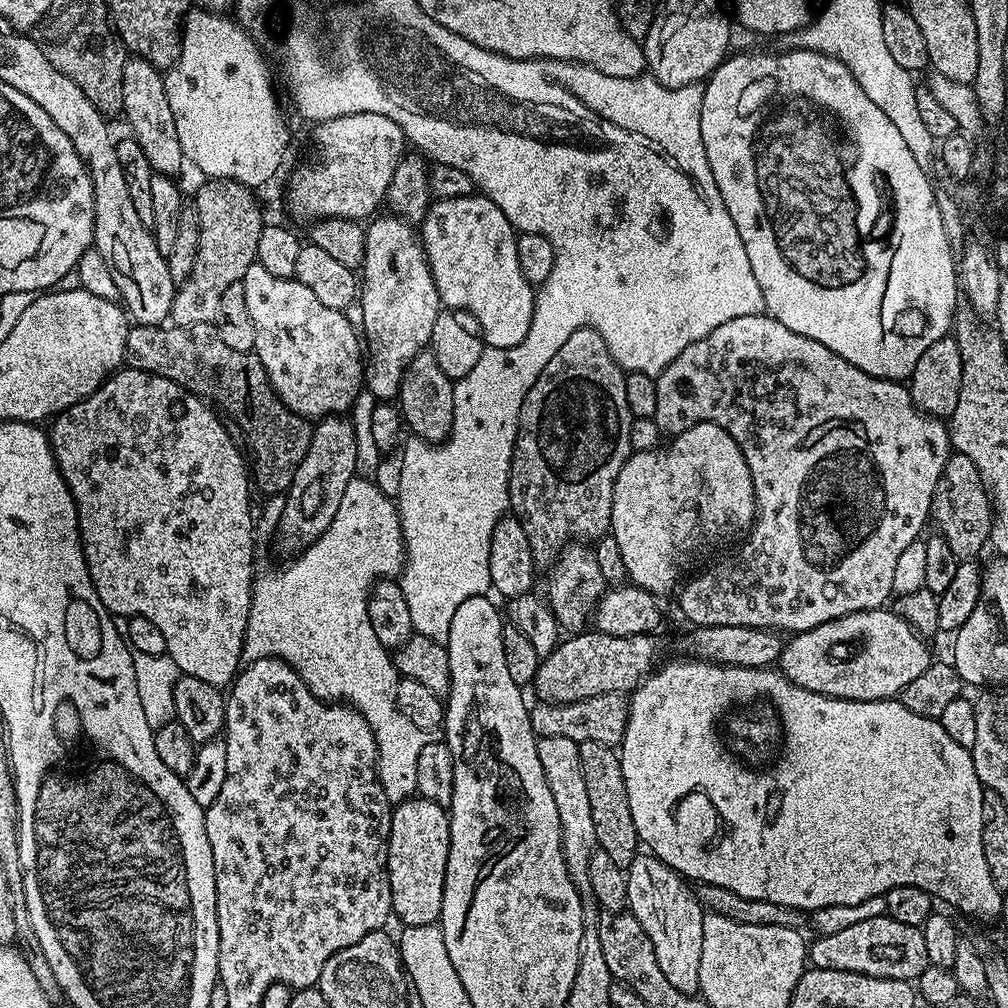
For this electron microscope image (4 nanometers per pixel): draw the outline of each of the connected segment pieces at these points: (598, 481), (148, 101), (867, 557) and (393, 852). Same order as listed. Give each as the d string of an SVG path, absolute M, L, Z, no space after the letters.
M579 328L562 342L558 354L546 362L546 370L538 374L538 382L530 386L525 394L520 411L520 421L516 431L516 444L512 447L512 465L508 471L508 503L511 511L522 522L522 530L526 530L526 538L530 538L530 550L534 554L534 562L537 566L551 565L552 561L560 555L560 552L571 541L595 542L602 536L609 535L612 526L612 503L614 502L614 482L622 470L622 466L628 461L633 450L630 446L630 426L633 422L632 412L626 406L626 373L623 368L614 362L610 350L606 350L606 342L602 342L602 334L593 328Z
M129 55L128 61L122 66L122 102L124 103L122 116L123 119L128 119L128 124L132 127L131 135L142 146L142 151L146 153L153 173L175 177L176 171L182 166L185 167L186 161L182 142L178 142L178 129L174 127L174 113L170 110L170 98L166 98L164 78L165 73L155 68L150 62L146 62L146 58Z
M767 314L730 318L730 322L722 322L718 330L710 330L706 338L686 346L686 350L682 350L682 354L678 354L678 358L674 358L674 362L670 362L670 366L666 366L666 370L662 370L659 376L655 377L655 381L658 410L654 419L661 433L669 437L678 436L696 424L713 424L726 430L726 434L734 438L746 458L756 499L756 518L750 535L743 541L745 544L741 546L740 553L706 569L705 572L698 573L693 580L683 581L679 589L680 612L689 620L689 625L701 628L750 626L771 628L781 634L795 634L809 632L811 628L842 618L846 614L865 612L889 603L893 595L894 569L898 558L902 555L902 550L910 546L910 542L921 539L923 532L920 531L923 530L924 523L927 525L930 520L938 478L942 478L946 462L953 451L950 428L943 419L925 416L917 408L903 383L882 380L858 370L853 364L822 346L822 342L814 342L802 334L794 334L794 330L786 330L782 322Z
M413 798L403 800L401 804L395 805L392 809L392 825L390 826L390 838L388 839L388 881L390 882L390 894L392 895L392 916L401 920L404 928L414 926L430 926L437 923L442 910L442 894L446 882L446 862L450 858L450 816L442 806L438 806L429 800Z

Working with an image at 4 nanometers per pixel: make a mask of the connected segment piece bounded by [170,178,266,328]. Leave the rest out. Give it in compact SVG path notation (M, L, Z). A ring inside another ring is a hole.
M208 178L203 183L194 194L200 227L194 270L190 270L186 279L179 281L172 303L170 320L177 328L215 321L223 292L229 286L241 283L246 270L256 263L258 237L266 223L256 201L257 193L248 185L230 178Z

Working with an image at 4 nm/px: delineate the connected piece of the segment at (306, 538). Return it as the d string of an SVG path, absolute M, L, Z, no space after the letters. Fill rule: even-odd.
M344 414L317 419L312 429L310 446L306 450L306 458L302 458L302 462L298 462L298 470L294 470L294 478L283 497L284 509L280 515L278 529L279 536L281 535L280 548L282 551L295 553L297 550L313 544L328 529L342 502L342 494L346 494L346 486L350 486L350 482L356 475L355 426L351 419Z

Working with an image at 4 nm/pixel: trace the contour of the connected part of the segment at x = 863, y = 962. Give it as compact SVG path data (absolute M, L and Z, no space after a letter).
M887 914L866 918L866 922L854 922L854 926L838 930L838 934L817 935L815 939L808 944L808 964L813 968L846 970L912 982L929 965L921 929L895 921Z

